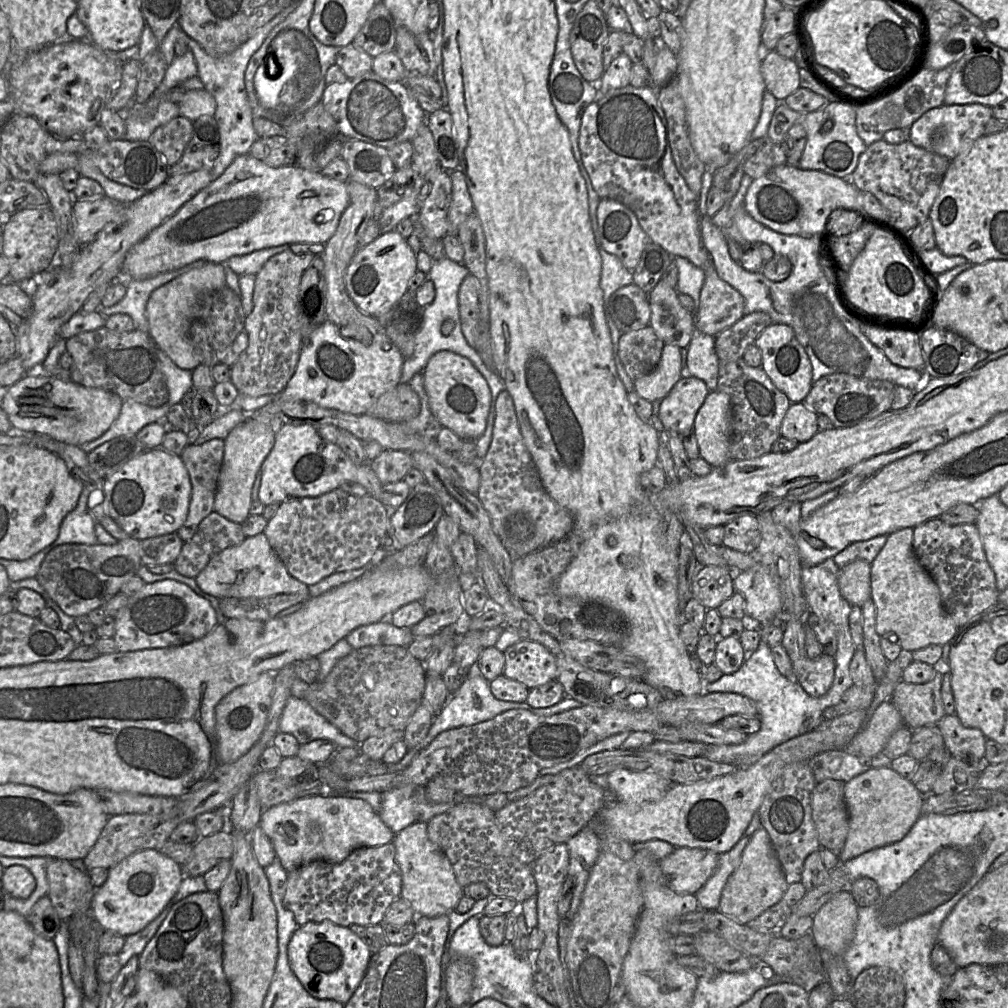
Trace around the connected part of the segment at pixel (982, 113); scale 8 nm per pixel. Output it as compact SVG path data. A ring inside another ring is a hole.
M980 103L941 105L926 111L908 128L908 140L927 151L954 159L984 135L984 128L992 115L992 107Z

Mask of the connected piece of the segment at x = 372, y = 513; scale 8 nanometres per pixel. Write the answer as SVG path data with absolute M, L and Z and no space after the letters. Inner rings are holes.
M337 488L318 497L305 497L279 504L263 531L289 574L310 586L333 573L359 569L370 562L388 531L390 509L370 495L356 496Z

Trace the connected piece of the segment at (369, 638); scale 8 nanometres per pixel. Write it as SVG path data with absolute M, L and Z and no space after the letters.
M390 620L359 626L345 638L354 649L376 645L407 648L415 639L410 627L397 627Z

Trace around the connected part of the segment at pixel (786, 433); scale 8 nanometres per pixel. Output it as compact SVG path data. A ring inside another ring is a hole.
M803 402L791 403L782 420L781 436L802 443L818 431L817 414Z

